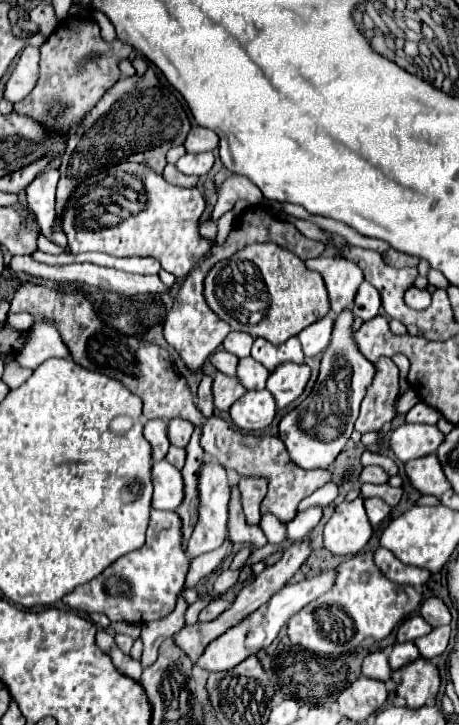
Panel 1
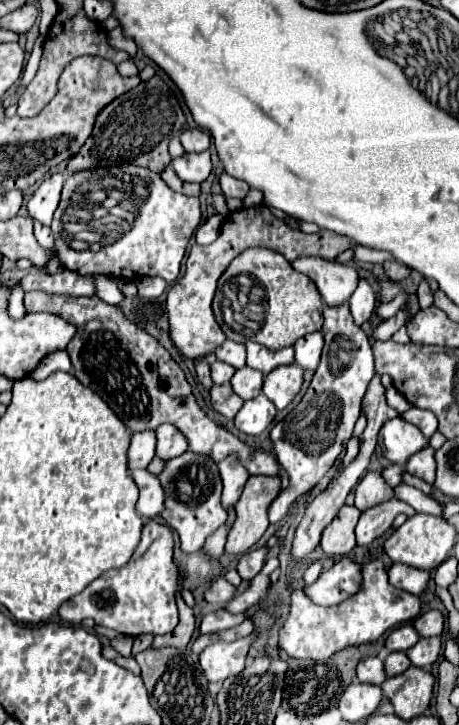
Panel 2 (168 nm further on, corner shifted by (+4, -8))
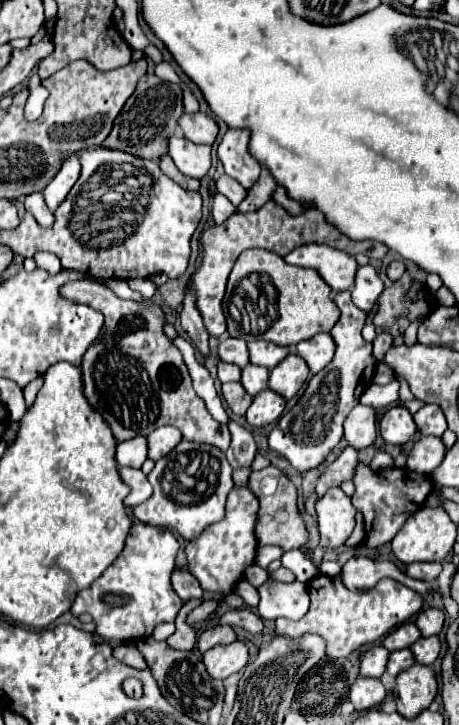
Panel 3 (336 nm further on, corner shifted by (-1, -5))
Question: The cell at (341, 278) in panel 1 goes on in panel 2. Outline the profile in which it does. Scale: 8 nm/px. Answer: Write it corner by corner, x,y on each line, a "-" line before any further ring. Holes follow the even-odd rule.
301,256
291,262
291,266
313,278
315,286
319,288
319,294
325,304
339,306
349,300
349,296
355,292
359,276
353,266
329,262
317,256

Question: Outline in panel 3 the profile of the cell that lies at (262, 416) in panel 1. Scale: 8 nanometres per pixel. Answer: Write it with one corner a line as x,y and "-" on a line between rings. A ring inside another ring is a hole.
264,389
260,391
260,395
254,397
252,405
248,407
246,421
254,427
264,427
268,423
274,423
282,415
284,405
286,401
278,393
274,393
272,389

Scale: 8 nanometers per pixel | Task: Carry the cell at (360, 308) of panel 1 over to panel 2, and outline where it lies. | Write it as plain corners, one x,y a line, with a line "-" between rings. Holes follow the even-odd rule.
359,280
357,290
349,298
349,306
351,306
351,316
359,326
373,316
373,312
375,312
375,292
373,292
373,288
367,280

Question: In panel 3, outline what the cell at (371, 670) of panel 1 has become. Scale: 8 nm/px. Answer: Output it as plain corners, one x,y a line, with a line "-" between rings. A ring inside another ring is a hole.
382,645
368,649
364,659
362,659
362,663
360,663
360,677
380,679
384,675
384,671
386,671
388,655
390,655
390,651
384,649

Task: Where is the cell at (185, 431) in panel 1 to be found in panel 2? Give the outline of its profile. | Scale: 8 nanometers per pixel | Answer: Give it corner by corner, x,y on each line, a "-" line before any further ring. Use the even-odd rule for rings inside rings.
161,424
157,430
157,450
155,454
161,460
171,460
179,454
183,454
189,446
187,446
187,438
183,434
179,434
179,430
175,430
175,426
171,424

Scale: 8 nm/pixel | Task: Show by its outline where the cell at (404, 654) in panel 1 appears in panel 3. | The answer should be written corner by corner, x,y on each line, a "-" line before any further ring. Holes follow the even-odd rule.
400,649
400,651
392,651
390,659
388,659
388,667
386,671
396,677
400,671
406,671
408,667
414,665
414,655
410,649

